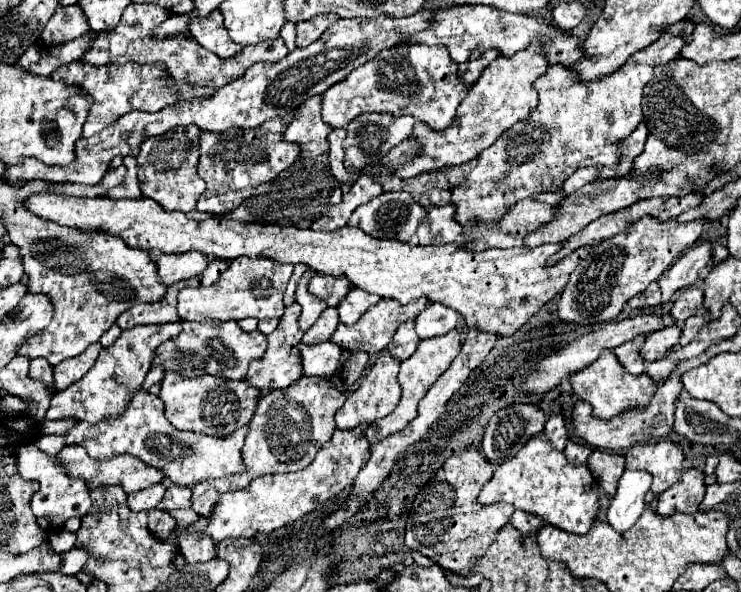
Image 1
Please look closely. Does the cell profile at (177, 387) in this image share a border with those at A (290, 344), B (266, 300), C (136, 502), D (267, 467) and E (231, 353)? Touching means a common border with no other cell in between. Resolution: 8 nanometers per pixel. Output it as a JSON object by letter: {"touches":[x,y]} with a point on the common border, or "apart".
{"A":{"touches":[253,386]},"B":"apart","C":"apart","D":{"touches":[255,409]},"E":{"touches":[203,374]}}

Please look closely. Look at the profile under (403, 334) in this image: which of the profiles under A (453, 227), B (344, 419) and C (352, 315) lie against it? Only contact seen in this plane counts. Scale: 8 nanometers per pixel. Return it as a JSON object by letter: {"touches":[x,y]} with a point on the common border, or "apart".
{"A":"apart","B":{"touches":[393,356]},"C":"apart"}

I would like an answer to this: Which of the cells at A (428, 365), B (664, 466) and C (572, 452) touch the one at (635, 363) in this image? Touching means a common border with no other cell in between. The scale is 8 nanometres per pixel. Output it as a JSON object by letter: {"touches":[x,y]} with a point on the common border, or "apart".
{"A":"apart","B":"apart","C":"apart"}

